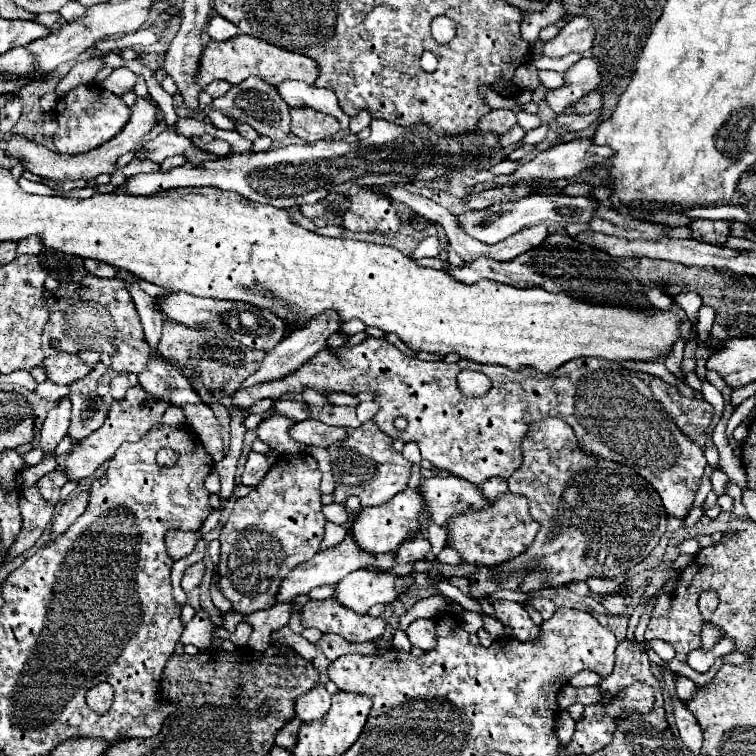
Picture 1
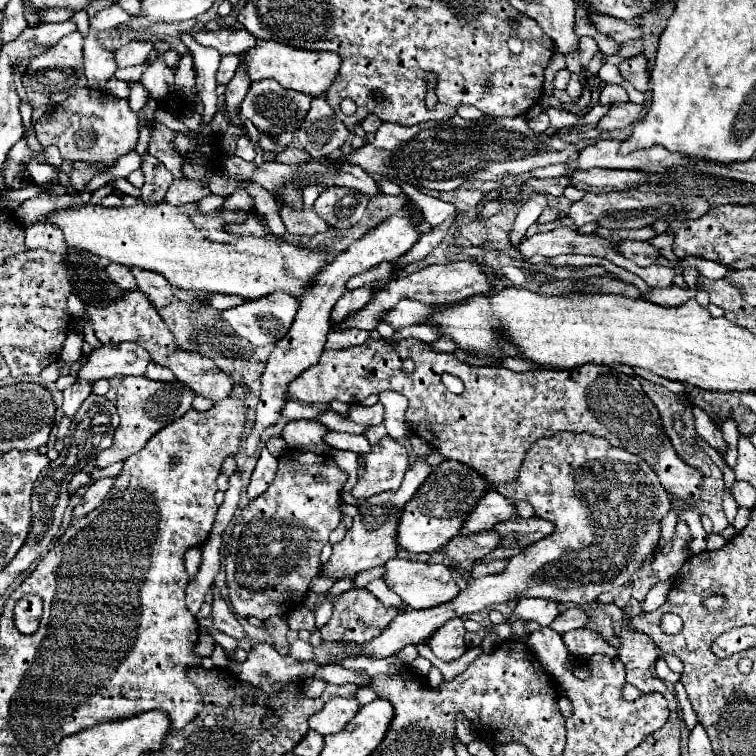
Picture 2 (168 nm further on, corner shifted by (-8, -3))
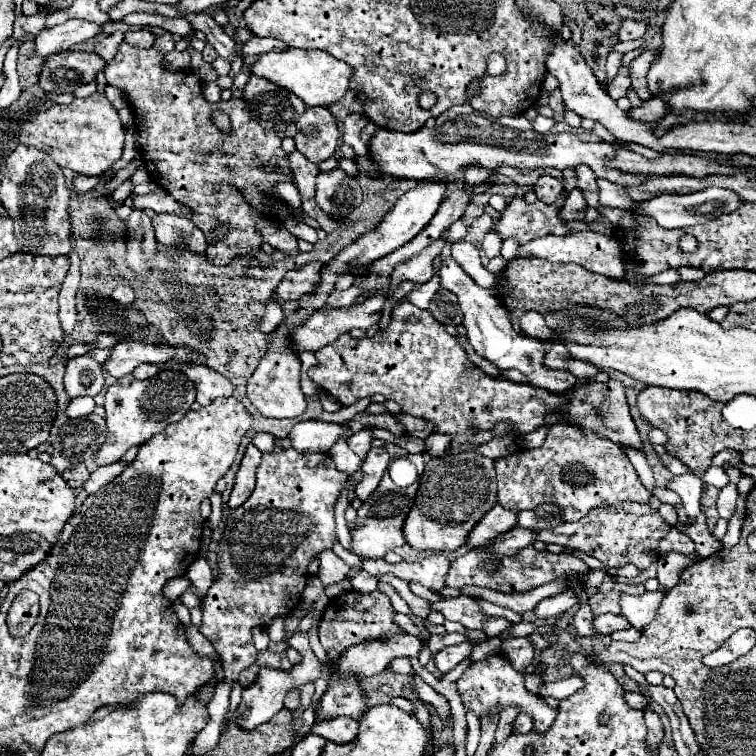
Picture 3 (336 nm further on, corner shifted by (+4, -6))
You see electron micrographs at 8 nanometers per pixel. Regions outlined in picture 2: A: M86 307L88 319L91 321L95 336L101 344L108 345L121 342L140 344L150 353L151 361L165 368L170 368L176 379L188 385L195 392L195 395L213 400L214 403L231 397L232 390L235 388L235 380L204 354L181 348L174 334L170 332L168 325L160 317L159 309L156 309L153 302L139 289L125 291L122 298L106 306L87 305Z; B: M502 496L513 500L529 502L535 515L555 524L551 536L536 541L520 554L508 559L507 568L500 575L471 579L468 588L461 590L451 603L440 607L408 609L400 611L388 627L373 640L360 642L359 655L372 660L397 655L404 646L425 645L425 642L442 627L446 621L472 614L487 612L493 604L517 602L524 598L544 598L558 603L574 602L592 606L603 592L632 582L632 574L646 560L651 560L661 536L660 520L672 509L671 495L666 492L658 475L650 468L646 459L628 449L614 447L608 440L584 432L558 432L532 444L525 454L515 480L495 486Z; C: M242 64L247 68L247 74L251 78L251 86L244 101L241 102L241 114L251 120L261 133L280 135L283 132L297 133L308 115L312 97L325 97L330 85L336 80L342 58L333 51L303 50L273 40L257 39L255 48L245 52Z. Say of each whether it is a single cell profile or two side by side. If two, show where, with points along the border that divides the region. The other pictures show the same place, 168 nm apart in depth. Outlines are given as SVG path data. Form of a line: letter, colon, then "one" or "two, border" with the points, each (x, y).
A: one
B: one
C: two, border (251, 82), (270, 78), (283, 87), (302, 91), (311, 97)

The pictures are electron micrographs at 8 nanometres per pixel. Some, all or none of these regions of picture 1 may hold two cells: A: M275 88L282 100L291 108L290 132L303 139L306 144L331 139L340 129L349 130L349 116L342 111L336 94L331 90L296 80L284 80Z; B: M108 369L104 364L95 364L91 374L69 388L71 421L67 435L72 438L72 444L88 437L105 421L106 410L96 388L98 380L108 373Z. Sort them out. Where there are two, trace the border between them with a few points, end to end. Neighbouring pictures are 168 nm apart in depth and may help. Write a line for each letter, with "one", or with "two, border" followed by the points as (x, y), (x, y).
A: two, border (291, 109), (307, 107), (331, 114), (337, 118), (341, 128)
B: one

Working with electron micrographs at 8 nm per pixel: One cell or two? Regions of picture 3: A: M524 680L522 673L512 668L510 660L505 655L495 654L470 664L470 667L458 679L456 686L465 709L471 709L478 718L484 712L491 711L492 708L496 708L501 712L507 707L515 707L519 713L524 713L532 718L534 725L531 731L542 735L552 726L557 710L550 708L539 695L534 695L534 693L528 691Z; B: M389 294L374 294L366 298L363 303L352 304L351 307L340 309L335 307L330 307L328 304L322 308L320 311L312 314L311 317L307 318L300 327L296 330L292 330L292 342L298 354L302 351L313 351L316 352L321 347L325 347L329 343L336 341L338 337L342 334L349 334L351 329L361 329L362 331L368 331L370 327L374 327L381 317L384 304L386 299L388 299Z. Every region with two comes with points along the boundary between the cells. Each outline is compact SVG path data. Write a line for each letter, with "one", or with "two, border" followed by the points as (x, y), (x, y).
A: one
B: one

